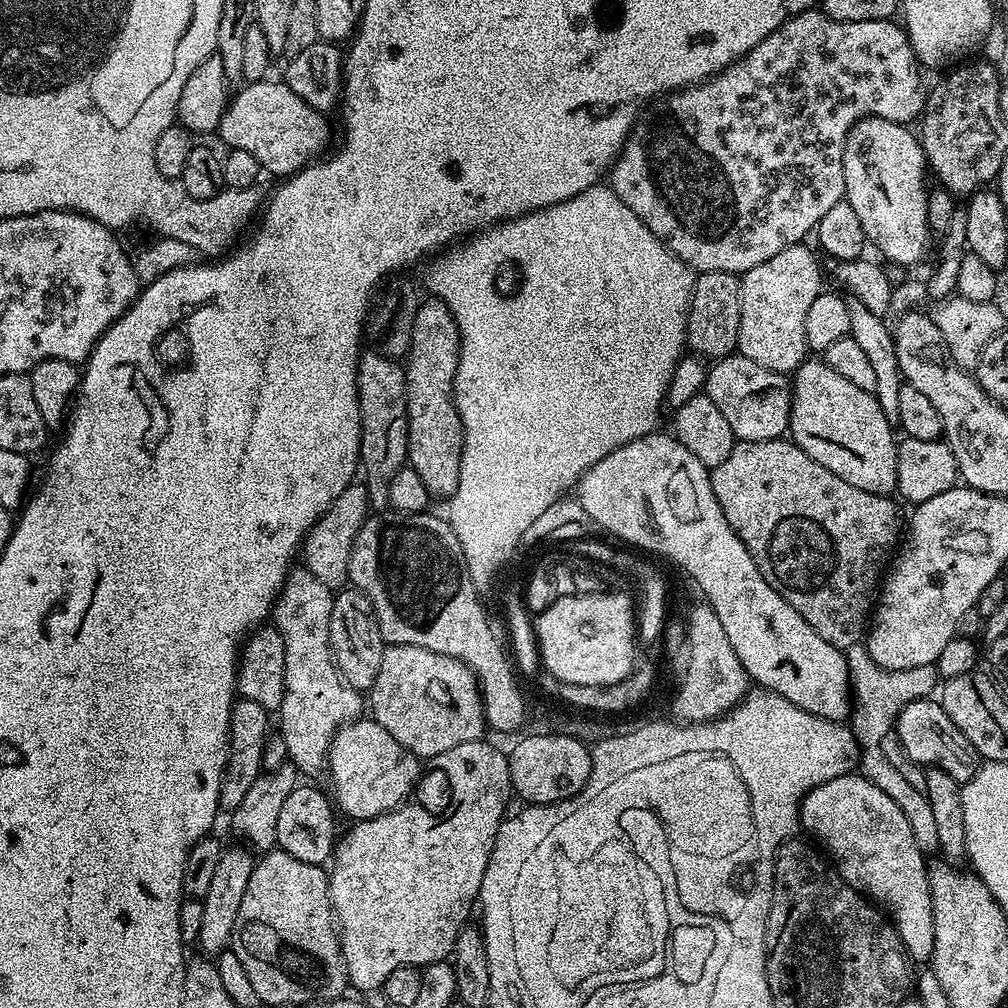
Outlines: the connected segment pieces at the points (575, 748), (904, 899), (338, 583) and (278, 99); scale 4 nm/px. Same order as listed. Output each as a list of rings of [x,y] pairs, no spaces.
[[[524,734],[520,738],[512,752],[507,753],[512,790],[517,797],[520,795],[524,802],[532,806],[560,804],[585,791],[592,770],[592,754],[587,743],[561,735]]]
[[[848,773],[839,776],[838,778],[827,780],[826,783],[814,787],[804,796],[803,802],[800,804],[800,821],[801,827],[804,830],[812,832],[813,836],[824,844],[828,850],[827,855],[831,858],[833,865],[841,878],[847,882],[856,892],[864,895],[867,899],[874,901],[886,913],[887,919],[896,927],[896,932],[900,935],[900,940],[904,944],[904,949],[908,951],[909,957],[913,961],[924,962],[931,961],[932,951],[934,950],[934,914],[932,913],[932,899],[930,898],[930,886],[928,885],[928,874],[930,871],[929,865],[924,865],[926,860],[925,853],[922,852],[920,844],[914,838],[914,832],[910,827],[910,822],[907,821],[905,814],[901,809],[878,786],[874,786],[868,779],[859,773]]]
[[[353,482],[334,498],[332,505],[318,518],[316,525],[308,531],[302,545],[302,564],[307,568],[322,586],[333,590],[340,590],[349,583],[348,567],[350,566],[350,550],[354,546],[354,538],[358,530],[364,525],[369,515],[370,505],[368,502],[368,490],[363,483]]]
[[[268,78],[253,79],[256,80],[253,84],[245,83],[231,97],[220,120],[218,137],[222,143],[228,144],[229,149],[246,150],[265,173],[273,172],[276,178],[287,178],[305,164],[315,161],[329,147],[329,117],[302,102],[288,84],[279,79],[264,79]]]

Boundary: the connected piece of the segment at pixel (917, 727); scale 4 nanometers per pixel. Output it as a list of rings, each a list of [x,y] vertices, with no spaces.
[[[939,699],[915,700],[907,704],[898,714],[894,731],[901,746],[904,747],[905,754],[915,764],[930,768],[941,768],[946,770],[946,774],[950,774],[950,778],[961,782],[974,779],[976,772],[982,767],[982,757],[974,750],[970,738],[966,738],[966,734],[962,734],[962,730],[958,730],[958,726],[954,726],[954,722],[950,722],[946,710],[942,710]]]

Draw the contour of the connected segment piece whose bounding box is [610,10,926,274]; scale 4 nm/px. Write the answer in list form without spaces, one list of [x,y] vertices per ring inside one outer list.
[[[823,10],[799,12],[797,16],[789,16],[785,24],[778,26],[778,30],[762,38],[762,42],[758,42],[754,50],[747,52],[742,59],[735,60],[728,68],[722,69],[718,75],[703,80],[701,84],[693,84],[690,88],[682,88],[678,92],[659,97],[649,107],[653,108],[648,113],[645,111],[632,125],[632,132],[610,169],[610,187],[681,262],[697,273],[749,272],[754,266],[762,266],[766,258],[774,258],[774,254],[782,254],[782,250],[801,243],[805,239],[804,235],[807,232],[809,235],[815,229],[822,214],[827,214],[834,207],[834,202],[845,199],[846,138],[859,120],[865,120],[867,116],[881,116],[884,120],[905,126],[919,121],[926,99],[926,84],[924,88],[920,81],[920,72],[922,73],[922,68],[908,33],[895,19],[835,20]]]

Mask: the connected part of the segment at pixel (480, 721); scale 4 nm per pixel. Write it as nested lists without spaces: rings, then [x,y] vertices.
[[[389,644],[382,654],[382,666],[378,666],[378,678],[370,689],[370,716],[386,730],[386,734],[392,735],[394,742],[398,742],[406,750],[410,750],[417,758],[434,758],[453,746],[462,746],[462,742],[474,742],[485,739],[486,725],[484,722],[484,705],[480,702],[480,685],[476,683],[476,675],[460,660],[450,658],[446,654],[434,654],[434,650],[426,650],[422,646],[410,646],[409,644]]]

